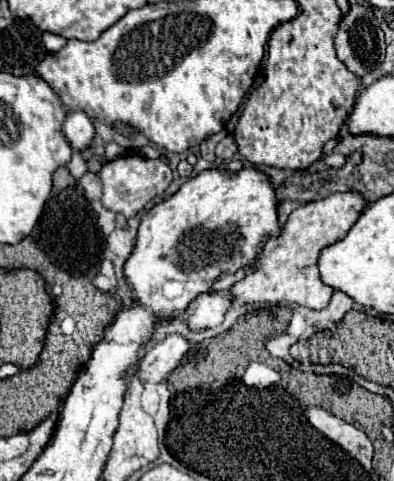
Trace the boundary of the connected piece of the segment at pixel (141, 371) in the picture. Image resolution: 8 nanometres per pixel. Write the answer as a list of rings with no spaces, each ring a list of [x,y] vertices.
[[[168,336],[164,342],[148,350],[146,356],[136,364],[136,378],[142,386],[162,382],[178,366],[180,358],[188,352],[188,348],[190,344],[182,336]]]

